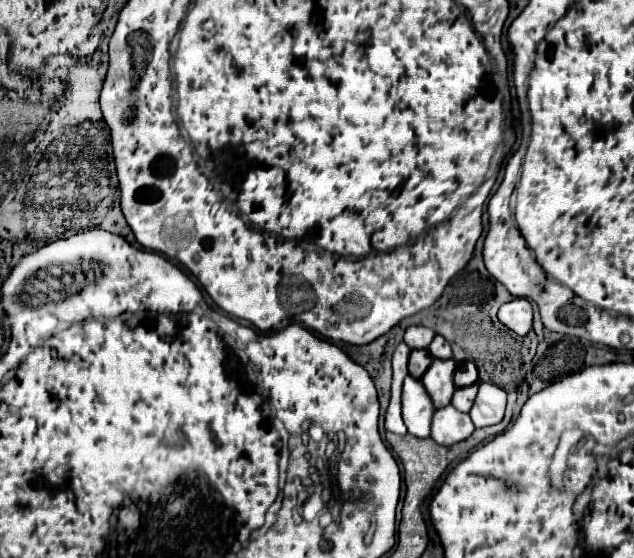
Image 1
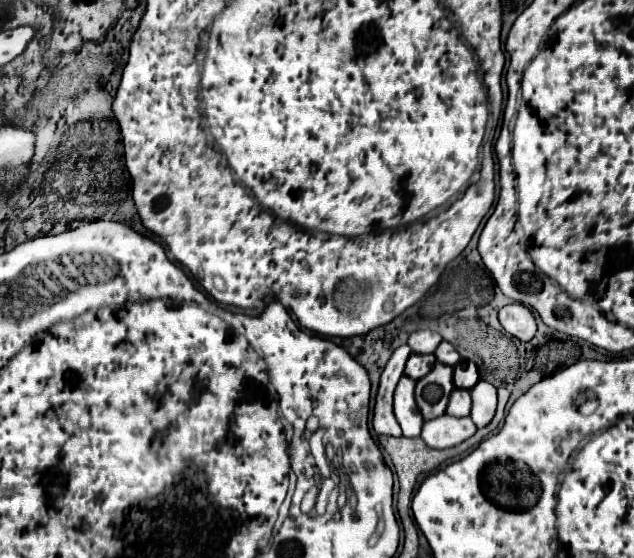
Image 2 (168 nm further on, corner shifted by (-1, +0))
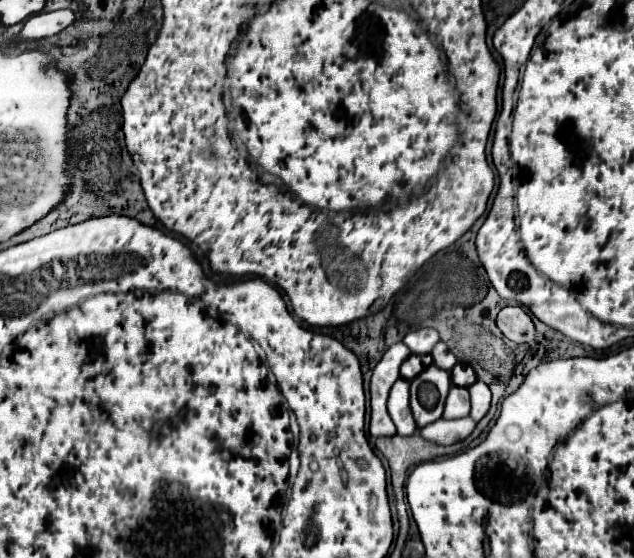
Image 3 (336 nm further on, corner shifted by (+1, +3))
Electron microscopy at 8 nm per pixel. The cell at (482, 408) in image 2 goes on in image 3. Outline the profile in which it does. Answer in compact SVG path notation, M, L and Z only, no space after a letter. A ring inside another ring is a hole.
M476 381L474 385L468 387L468 391L470 391L470 397L472 397L470 417L474 421L480 421L488 413L488 407L490 407L490 389L484 381Z

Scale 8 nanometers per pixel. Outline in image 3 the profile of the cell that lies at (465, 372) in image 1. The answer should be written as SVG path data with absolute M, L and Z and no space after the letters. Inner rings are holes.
M456 363L454 369L450 371L450 375L452 375L452 383L458 387L470 387L476 381L474 369L466 363Z

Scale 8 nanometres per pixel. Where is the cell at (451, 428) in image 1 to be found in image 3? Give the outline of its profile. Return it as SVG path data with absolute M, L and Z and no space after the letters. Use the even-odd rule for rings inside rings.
M462 417L456 421L438 419L438 421L422 427L418 433L424 439L430 439L438 445L454 445L454 443L466 439L474 431L474 427L476 427L476 423L470 417Z

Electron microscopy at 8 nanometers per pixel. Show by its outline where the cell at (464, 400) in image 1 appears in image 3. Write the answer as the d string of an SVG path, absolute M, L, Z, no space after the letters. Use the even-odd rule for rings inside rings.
M450 387L446 407L444 407L444 419L460 419L470 415L470 395L464 387Z

